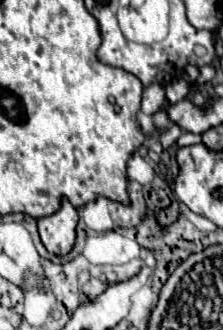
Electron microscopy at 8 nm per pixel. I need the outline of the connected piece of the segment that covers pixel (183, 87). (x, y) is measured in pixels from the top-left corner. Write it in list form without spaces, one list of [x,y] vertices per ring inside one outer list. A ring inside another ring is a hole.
[[[179,78],[179,80],[175,80],[171,86],[167,86],[165,90],[167,90],[167,100],[169,100],[169,102],[177,102],[177,100],[187,98],[187,94],[189,94],[189,84],[187,84],[183,78]]]

